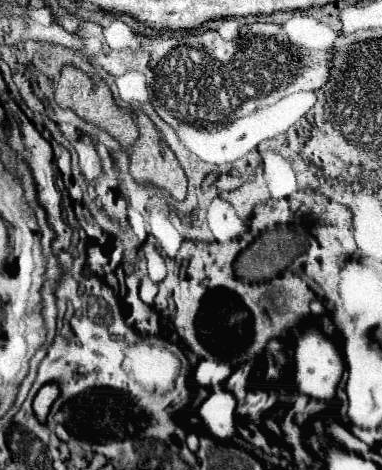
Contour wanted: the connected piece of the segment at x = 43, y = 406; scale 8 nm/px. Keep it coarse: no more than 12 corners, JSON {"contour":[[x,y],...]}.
{"contour":[[46,384],[34,398],[38,420],[46,420],[60,388]]}

